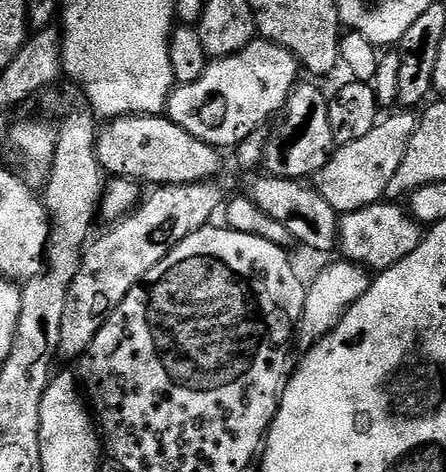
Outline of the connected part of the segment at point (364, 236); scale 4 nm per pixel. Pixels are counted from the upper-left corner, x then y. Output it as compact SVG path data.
M384 204L367 205L340 217L339 252L344 252L341 254L347 260L362 265L369 271L383 271L406 259L406 255L410 255L410 251L414 251L422 243L426 232L425 226L411 212L406 211L405 206L404 209L400 206L403 204Z

